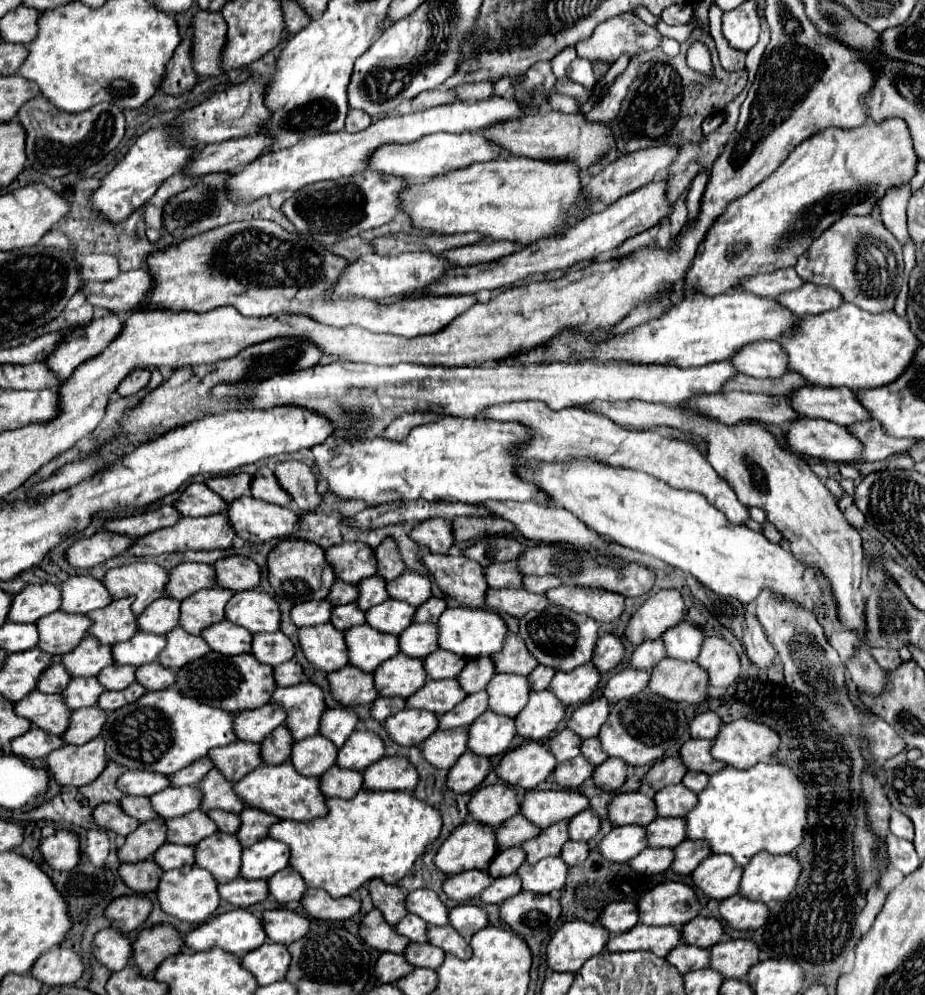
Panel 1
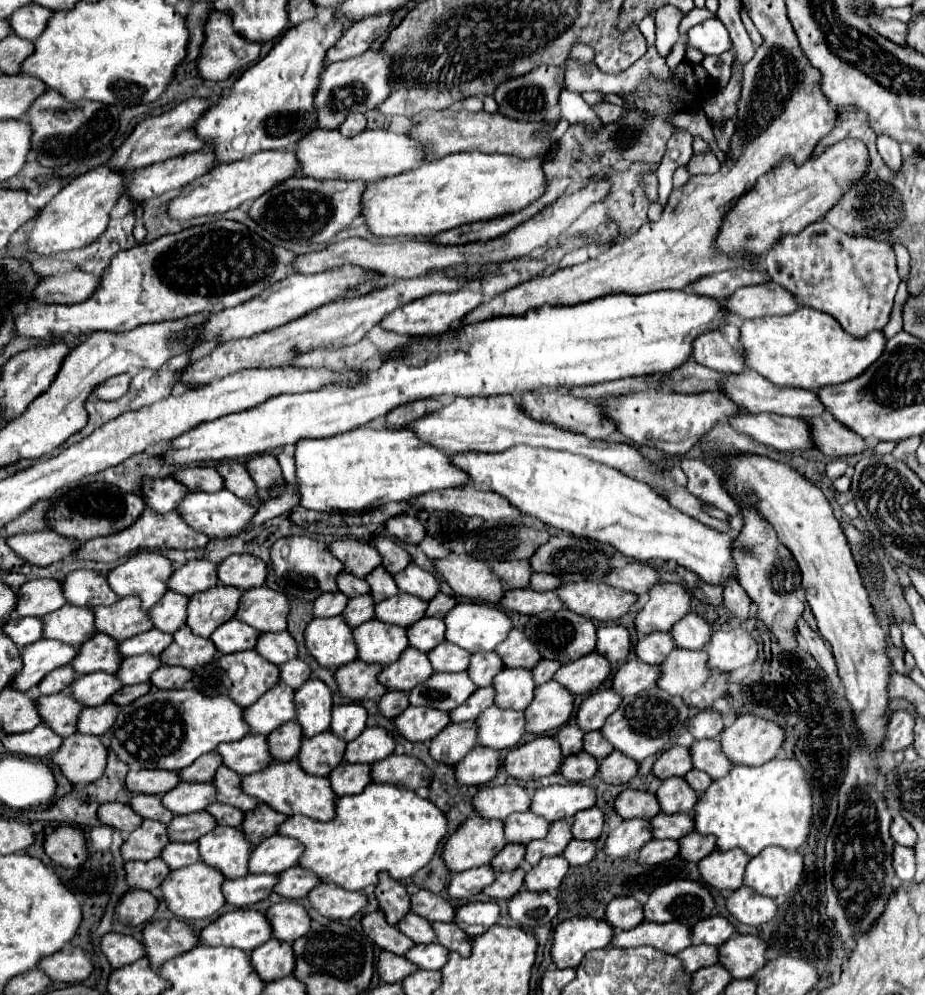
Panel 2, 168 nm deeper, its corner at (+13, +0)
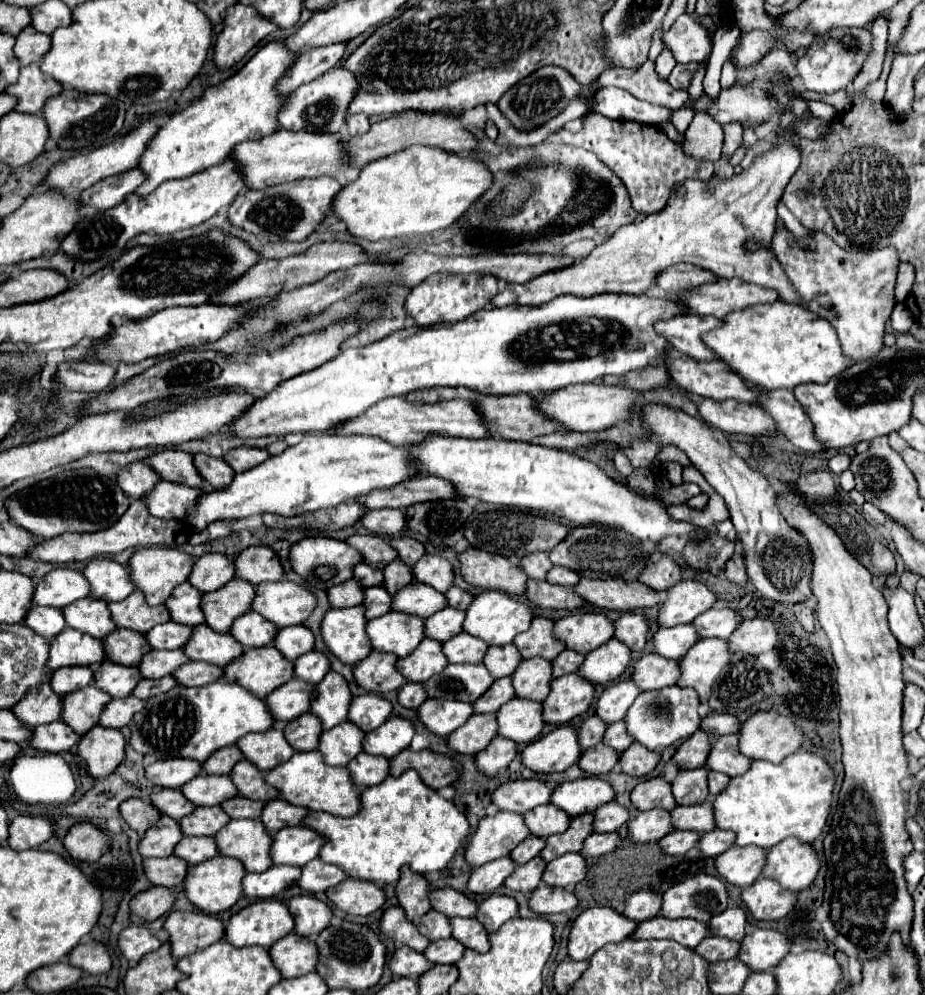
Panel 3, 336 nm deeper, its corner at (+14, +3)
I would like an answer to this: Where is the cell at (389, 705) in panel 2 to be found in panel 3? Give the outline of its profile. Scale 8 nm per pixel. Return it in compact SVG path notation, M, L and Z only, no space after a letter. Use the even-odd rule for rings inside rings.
M407 682L397 694L397 702L403 708L419 708L425 700L427 700L427 694L425 694L423 686L415 684L415 682Z

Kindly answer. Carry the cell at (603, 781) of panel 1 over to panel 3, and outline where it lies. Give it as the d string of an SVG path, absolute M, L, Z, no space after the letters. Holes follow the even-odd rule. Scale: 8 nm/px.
M633 742L625 752L619 754L621 772L627 776L645 776L657 766L657 762L659 762L659 754L647 750L637 742Z

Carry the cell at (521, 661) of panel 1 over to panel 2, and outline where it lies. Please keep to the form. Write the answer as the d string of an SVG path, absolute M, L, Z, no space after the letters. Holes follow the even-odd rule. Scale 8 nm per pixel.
M514 629L510 631L508 639L496 647L496 651L506 659L506 667L536 667L538 661L542 661L542 655L538 651L538 645L522 631Z

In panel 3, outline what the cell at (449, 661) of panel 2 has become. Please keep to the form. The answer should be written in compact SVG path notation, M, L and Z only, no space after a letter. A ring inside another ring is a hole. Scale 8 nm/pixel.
M461 632L443 642L443 652L451 664L477 664L483 660L487 644L475 636L469 636L467 632Z

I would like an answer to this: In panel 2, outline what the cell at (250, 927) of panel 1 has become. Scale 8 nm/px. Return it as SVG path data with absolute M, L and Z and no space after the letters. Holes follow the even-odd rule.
M236 909L222 915L200 931L204 945L224 945L242 951L254 951L272 937L272 925L266 913L256 909Z

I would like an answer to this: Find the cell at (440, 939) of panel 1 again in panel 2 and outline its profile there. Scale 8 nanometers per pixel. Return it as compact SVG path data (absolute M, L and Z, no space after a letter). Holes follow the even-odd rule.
M432 923L438 943L442 943L448 951L458 951L462 957L468 957L472 953L470 937L456 925L456 923Z

